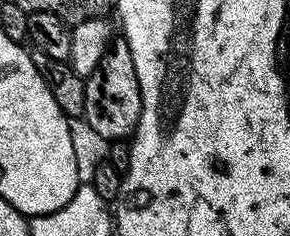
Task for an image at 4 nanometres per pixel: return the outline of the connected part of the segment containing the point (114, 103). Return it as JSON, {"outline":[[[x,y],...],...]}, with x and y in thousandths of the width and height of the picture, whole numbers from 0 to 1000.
{"outline":[[[421,161],[386,165],[359,220],[359,237],[345,254],[345,271],[331,280],[331,297],[314,322],[297,326],[293,339],[293,466],[286,470],[283,504],[300,508],[300,525],[331,559],[334,572],[355,589],[355,602],[379,602],[386,593],[438,593],[441,581],[462,564],[466,542],[479,530],[479,504],[486,500],[486,364],[472,347],[472,280],[459,280],[459,229],[445,212],[434,169]]]}

